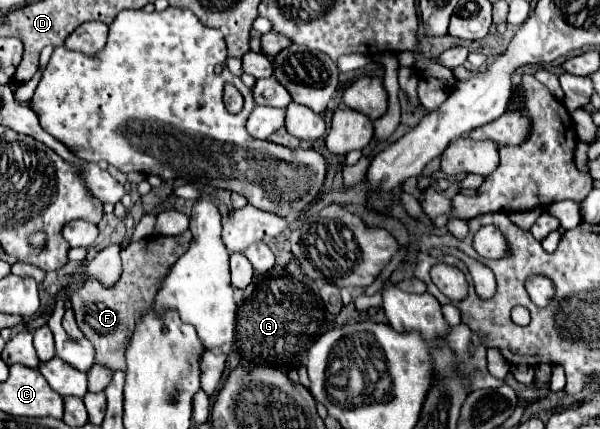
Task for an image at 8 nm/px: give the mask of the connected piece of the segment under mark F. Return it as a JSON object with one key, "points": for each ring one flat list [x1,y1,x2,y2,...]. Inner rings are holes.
{"points":[[190,230,178,236,148,236,140,242,130,242,122,248,122,278,114,288,104,288,94,280,88,280,82,288,70,294,72,310,76,314,78,328,92,342,96,350,96,362,110,370,126,370,126,348,134,334,134,324,140,314,146,314,154,302,156,284,168,274,172,264,182,256,190,246],[130,320,130,326,128,326]]}

